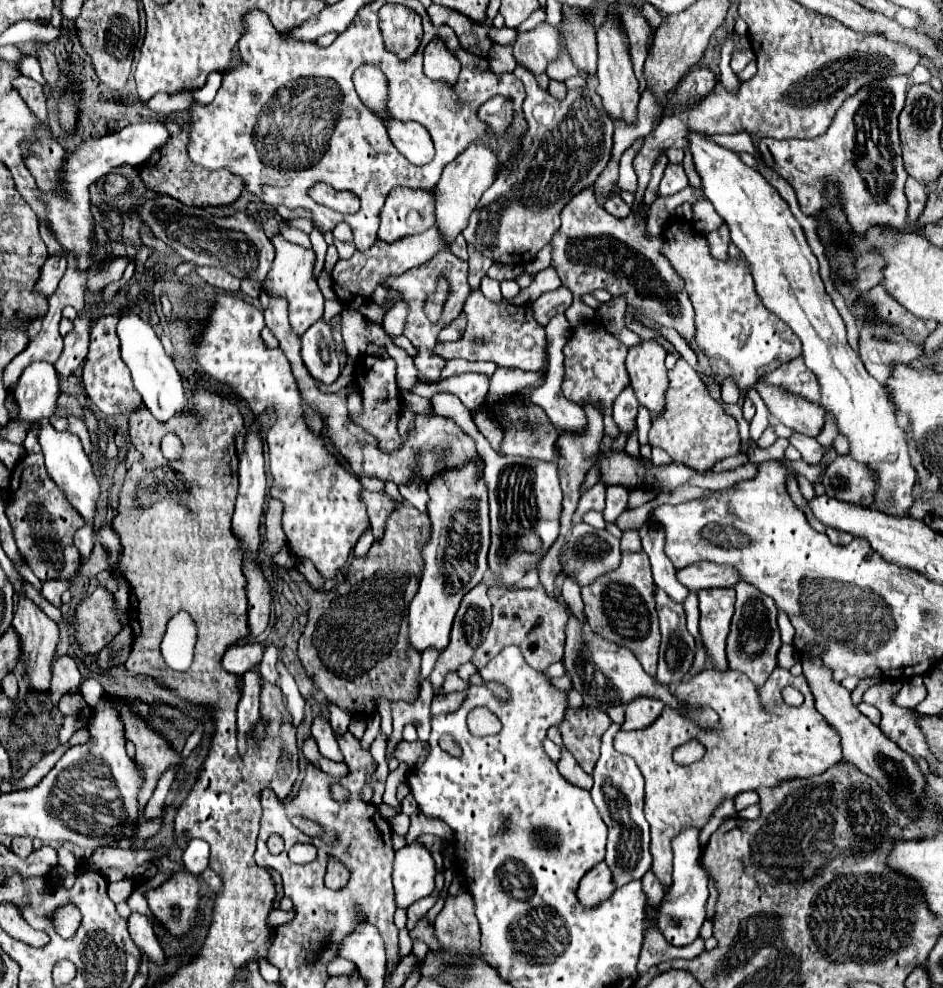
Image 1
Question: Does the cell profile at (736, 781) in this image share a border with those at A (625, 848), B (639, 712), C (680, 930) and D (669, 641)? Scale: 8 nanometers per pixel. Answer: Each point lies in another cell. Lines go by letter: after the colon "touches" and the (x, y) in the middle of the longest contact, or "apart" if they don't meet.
A: touches (644, 794)
B: touches (647, 725)
C: touches (672, 856)
D: touches (680, 682)

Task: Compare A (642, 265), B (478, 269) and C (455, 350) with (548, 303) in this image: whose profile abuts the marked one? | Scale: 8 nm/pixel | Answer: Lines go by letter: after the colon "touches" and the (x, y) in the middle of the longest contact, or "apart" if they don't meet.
A: touches (572, 293)
B: apart
C: touches (535, 317)

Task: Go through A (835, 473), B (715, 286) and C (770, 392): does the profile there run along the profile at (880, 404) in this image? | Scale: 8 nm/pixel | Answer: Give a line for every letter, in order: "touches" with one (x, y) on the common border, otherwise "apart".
A: touches (872, 469)
B: touches (755, 287)
C: touches (821, 406)

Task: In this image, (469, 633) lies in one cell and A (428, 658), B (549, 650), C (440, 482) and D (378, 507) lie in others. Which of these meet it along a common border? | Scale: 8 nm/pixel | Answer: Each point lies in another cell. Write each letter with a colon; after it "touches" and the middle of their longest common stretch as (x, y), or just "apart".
A: touches (435, 664)
B: touches (486, 632)
C: touches (455, 615)
D: apart

